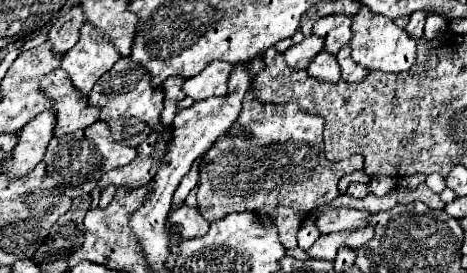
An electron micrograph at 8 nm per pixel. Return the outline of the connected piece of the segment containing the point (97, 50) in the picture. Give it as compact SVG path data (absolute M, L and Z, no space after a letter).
M83 25L81 37L73 49L63 55L61 69L65 69L73 81L73 85L81 93L89 93L95 81L107 73L121 55L117 53L115 45L95 29L95 25Z

